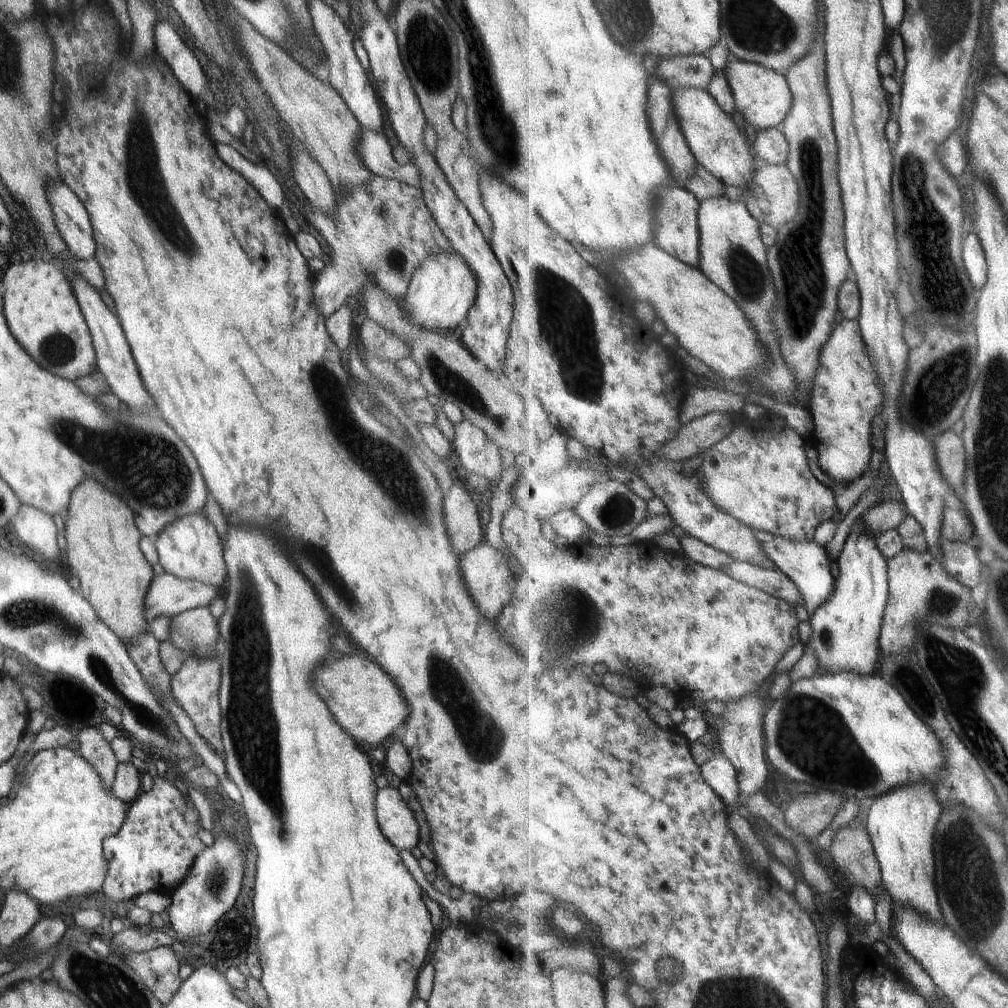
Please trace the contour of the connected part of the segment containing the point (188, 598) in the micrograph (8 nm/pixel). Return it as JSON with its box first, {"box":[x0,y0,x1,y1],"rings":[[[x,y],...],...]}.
{"box":[143,572,222,624],"rings":[[[165,572],[160,576],[154,576],[152,579],[145,596],[143,615],[148,624],[159,616],[171,619],[173,616],[181,615],[183,612],[197,609],[198,607],[208,607],[212,599],[222,591],[221,588],[205,585],[194,580],[182,580]]]}

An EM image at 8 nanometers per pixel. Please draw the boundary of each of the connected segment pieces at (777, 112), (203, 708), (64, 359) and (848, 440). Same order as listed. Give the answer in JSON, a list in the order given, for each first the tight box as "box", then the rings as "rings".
[{"box":[725,58,795,130],"rings":[[[734,58],[732,64],[725,68],[726,76],[733,86],[738,109],[746,122],[757,130],[781,128],[790,111],[793,110],[795,96],[787,76],[777,70],[755,62]]]},{"box":[171,656,224,752],"rings":[[[187,656],[178,671],[171,674],[171,691],[176,702],[186,711],[193,722],[196,732],[216,752],[224,750],[221,739],[221,708],[219,705],[219,684],[221,666],[217,658]]]},{"box":[1,257,97,382],"rings":[[[47,257],[46,260],[11,264],[2,278],[1,286],[7,327],[38,366],[72,382],[97,370],[97,358],[90,329],[73,293],[72,284],[64,277],[62,266],[58,262]]]},{"box":[809,318,885,484],"rings":[[[841,318],[836,324],[831,339],[824,345],[821,354],[821,367],[815,378],[813,396],[811,398],[809,412],[813,417],[814,436],[818,440],[816,444],[819,454],[820,468],[824,470],[834,481],[848,484],[864,478],[872,466],[872,426],[874,415],[885,410],[885,382],[876,370],[870,347],[866,342],[859,320]]]}]

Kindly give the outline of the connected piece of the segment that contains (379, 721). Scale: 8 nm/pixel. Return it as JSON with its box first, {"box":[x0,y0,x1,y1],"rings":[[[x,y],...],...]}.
{"box":[314,658,409,746],"rings":[[[330,658],[330,664],[326,664],[325,660],[324,666],[318,668],[314,686],[315,689],[318,688],[318,694],[325,700],[338,724],[346,729],[350,736],[364,744],[376,746],[384,742],[390,734],[403,727],[409,718],[408,704],[404,702],[396,684],[378,664],[374,664],[368,658]]]}

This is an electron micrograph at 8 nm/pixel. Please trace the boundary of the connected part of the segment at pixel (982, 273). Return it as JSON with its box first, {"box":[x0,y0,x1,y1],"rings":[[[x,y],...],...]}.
{"box":[963,231,989,291],"rings":[[[977,231],[965,238],[963,251],[968,274],[976,288],[981,291],[989,283],[989,258]]]}

